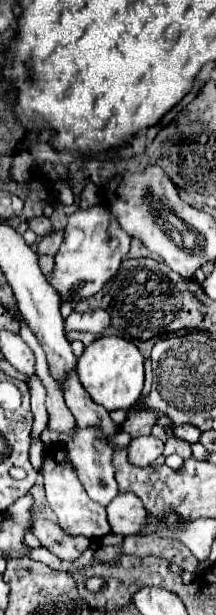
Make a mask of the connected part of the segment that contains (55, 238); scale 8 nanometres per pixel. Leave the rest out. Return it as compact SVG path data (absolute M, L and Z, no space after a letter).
M64 230L50 232L48 236L40 238L40 242L38 242L38 254L52 254L54 256L56 250L60 248L62 240L64 240Z

